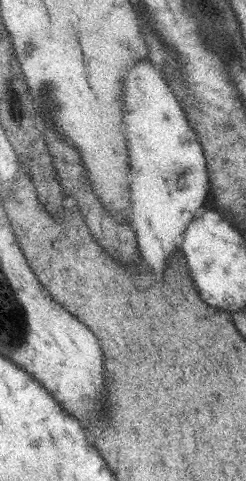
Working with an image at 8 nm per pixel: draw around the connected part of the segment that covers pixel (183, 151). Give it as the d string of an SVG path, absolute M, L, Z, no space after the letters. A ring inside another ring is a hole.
M149 59L134 66L125 80L123 115L129 146L131 179L130 225L137 234L143 262L162 276L167 260L178 249L178 236L203 210L210 192L204 149L176 94Z

